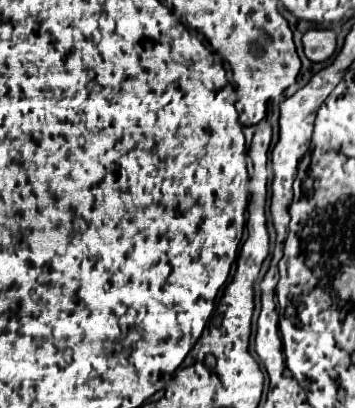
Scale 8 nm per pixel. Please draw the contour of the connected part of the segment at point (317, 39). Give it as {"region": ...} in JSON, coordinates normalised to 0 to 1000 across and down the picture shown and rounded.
{"region":[[[873,71],[851,91],[851,105],[873,150],[918,150],[946,125],[946,86],[930,71]]]}

